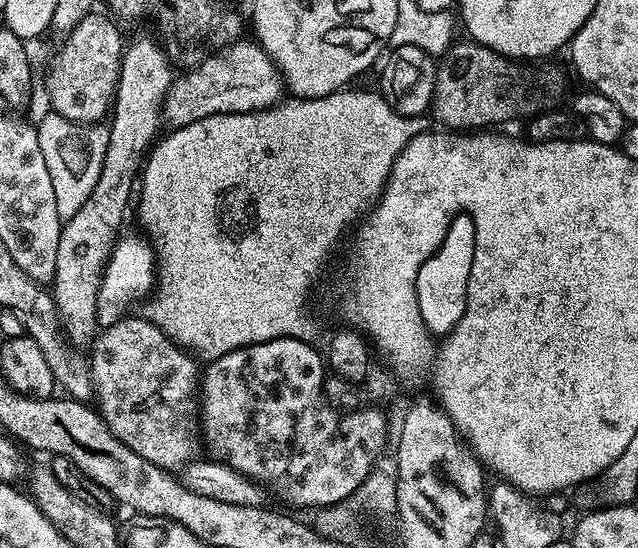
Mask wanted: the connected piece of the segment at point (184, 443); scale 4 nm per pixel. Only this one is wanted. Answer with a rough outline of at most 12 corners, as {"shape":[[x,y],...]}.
{"shape":[[149,317],[88,350],[96,406],[136,456],[199,461],[200,366]]}

